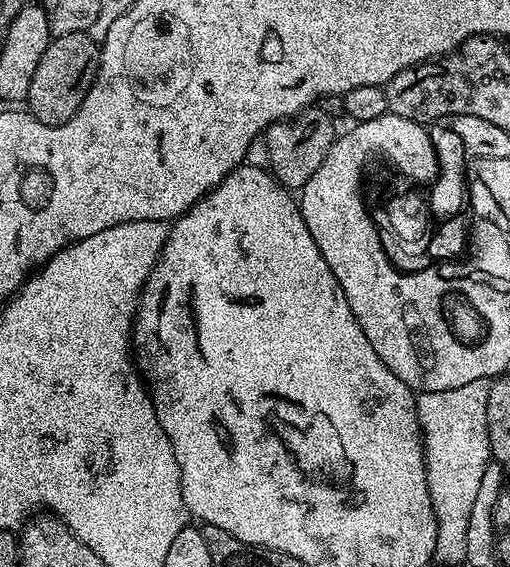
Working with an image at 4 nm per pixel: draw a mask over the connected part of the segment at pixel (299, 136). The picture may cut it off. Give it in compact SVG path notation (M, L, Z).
M308 108L290 120L275 122L265 132L265 148L271 161L269 170L288 190L302 191L303 185L321 168L325 156L329 156L331 145L337 137L337 129L323 108Z

